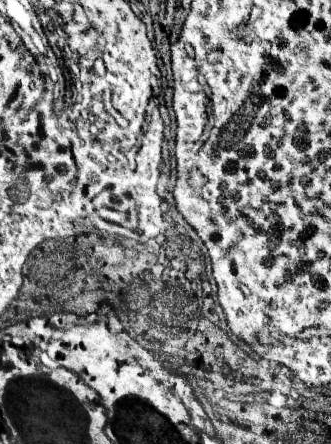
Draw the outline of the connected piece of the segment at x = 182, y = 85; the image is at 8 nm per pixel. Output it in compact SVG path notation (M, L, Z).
M174 43L170 47L170 57L172 57L172 73L174 73L174 81L172 81L172 109L176 113L176 145L174 145L174 155L176 159L190 161L196 157L196 143L200 141L208 115L206 115L206 105L208 99L204 95L202 85L198 83L198 71L196 67L192 67L192 59L182 51L180 43Z

